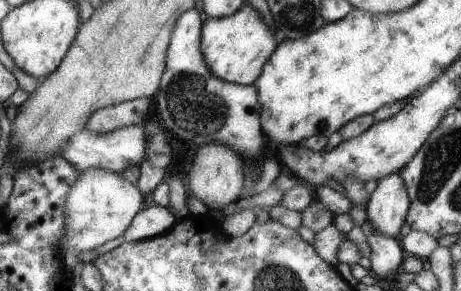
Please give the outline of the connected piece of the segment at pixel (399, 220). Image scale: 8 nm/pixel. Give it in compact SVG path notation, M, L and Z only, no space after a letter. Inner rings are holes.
M395 171L377 181L367 205L369 223L377 233L398 239L409 206L406 183Z

